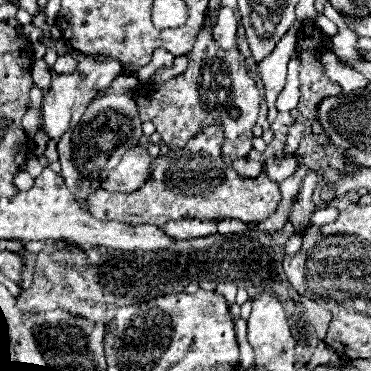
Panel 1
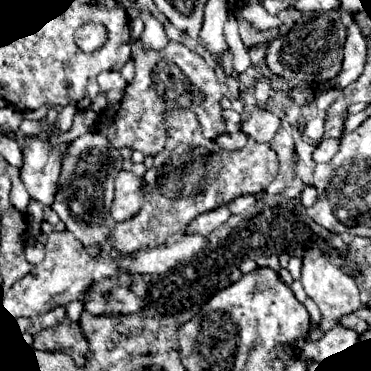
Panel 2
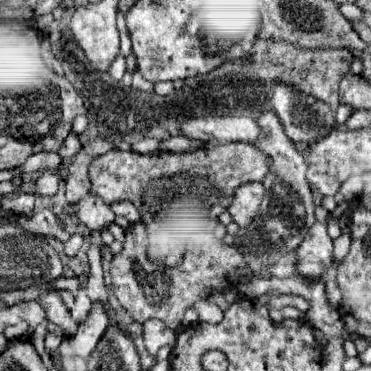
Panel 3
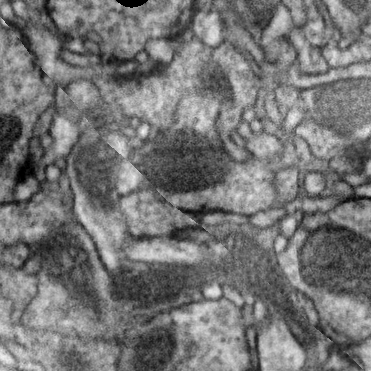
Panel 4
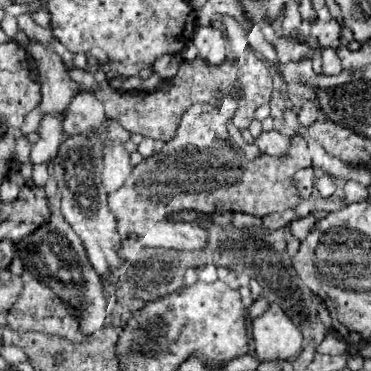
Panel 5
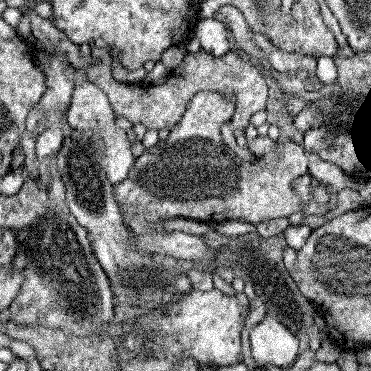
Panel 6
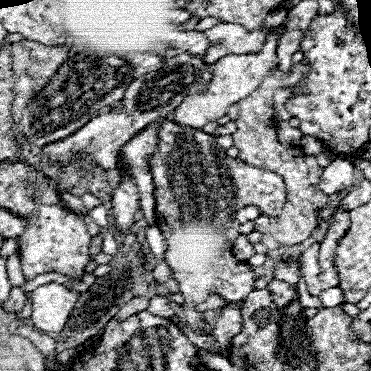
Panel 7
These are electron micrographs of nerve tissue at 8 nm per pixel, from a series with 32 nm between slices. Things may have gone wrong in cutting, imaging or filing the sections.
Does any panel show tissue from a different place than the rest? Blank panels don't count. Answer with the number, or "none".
none

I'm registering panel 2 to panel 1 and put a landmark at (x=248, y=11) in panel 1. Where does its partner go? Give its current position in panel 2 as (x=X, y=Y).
(x=165, y=1)

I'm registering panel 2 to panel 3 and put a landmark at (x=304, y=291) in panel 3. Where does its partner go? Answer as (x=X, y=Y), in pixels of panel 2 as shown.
(x=34, y=138)

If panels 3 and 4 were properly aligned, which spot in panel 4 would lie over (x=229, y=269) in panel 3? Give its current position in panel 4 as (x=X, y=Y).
(x=136, y=92)

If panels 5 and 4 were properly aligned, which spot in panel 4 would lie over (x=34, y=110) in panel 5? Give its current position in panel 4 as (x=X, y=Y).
(x=47, y=111)

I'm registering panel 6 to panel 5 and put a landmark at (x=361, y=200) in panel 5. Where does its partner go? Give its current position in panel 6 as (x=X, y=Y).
(x=357, y=208)

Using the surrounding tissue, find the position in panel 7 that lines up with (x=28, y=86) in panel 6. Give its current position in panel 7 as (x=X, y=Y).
(x=247, y=10)

